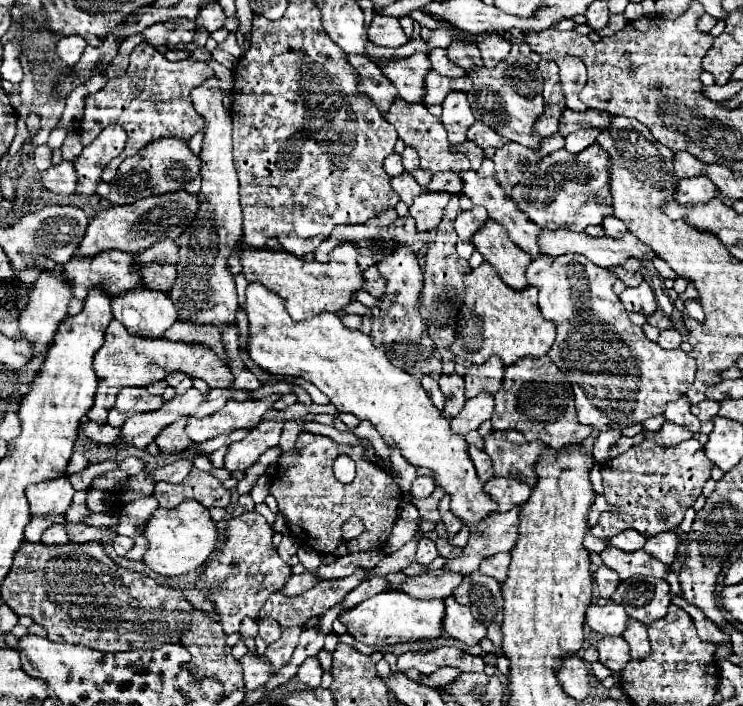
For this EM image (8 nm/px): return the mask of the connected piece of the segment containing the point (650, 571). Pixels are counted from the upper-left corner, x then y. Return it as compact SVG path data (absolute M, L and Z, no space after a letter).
M609 546L601 552L601 558L603 558L603 564L613 568L619 574L621 580L627 580L627 578L633 578L633 576L665 578L667 572L671 570L667 564L663 564L661 560L655 560L653 556L649 556L643 550L623 552L623 550Z

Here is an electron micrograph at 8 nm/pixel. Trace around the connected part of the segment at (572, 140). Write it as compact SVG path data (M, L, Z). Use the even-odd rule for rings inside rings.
M585 128L585 130L579 130L579 132L573 132L567 136L567 144L565 144L565 150L573 152L573 154L579 154L581 150L585 150L587 146L591 146L597 138L599 130L595 128Z

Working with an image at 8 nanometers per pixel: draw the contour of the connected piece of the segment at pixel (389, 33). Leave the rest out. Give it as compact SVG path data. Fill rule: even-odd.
M379 14L373 16L367 36L373 44L379 44L379 46L401 46L407 42L407 36L399 20L389 18L389 16L379 16Z

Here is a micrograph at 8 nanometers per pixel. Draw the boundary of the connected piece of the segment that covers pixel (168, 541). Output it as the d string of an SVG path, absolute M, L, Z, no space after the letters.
M185 500L179 506L169 510L157 508L149 516L147 524L141 526L141 534L147 538L147 552L143 556L143 562L147 564L147 568L163 576L187 574L203 566L219 540L219 534L217 534L215 522L209 516L209 510L205 510L205 506L197 504L195 500Z

